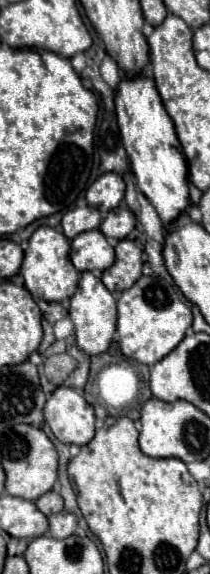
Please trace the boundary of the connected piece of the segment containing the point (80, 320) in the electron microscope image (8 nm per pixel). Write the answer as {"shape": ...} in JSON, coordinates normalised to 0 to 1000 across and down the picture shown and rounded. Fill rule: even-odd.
{"shape":[[[424,472],[386,476],[376,500],[357,514],[338,517],[338,535],[329,535],[329,552],[357,566],[357,594],[367,605],[424,618],[471,618],[519,608],[519,598],[548,584],[548,563],[557,563],[557,531],[548,517],[510,507],[490,490]]]}

